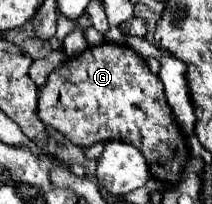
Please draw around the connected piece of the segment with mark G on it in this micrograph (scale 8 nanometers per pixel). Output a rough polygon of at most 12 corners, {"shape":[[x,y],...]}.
{"shape":[[103,41],[61,63],[37,111],[79,147],[137,147],[151,177],[191,159],[159,75]]}

